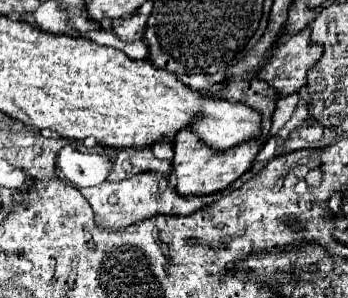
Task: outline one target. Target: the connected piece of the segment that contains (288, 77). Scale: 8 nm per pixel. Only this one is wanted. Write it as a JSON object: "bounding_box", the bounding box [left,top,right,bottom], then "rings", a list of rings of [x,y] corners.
{"bounding_box":[258,26,322,96],"rings":[[[306,26],[274,50],[272,58],[258,72],[258,78],[274,86],[280,96],[298,92],[306,86],[306,74],[322,58],[322,50],[320,44],[312,44],[310,26]]]}

